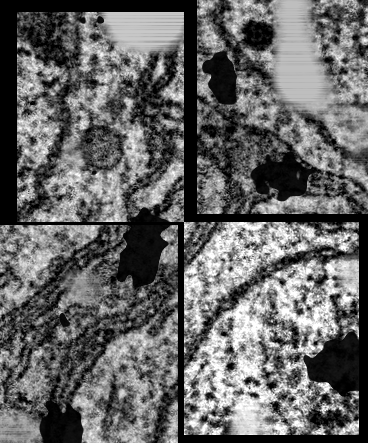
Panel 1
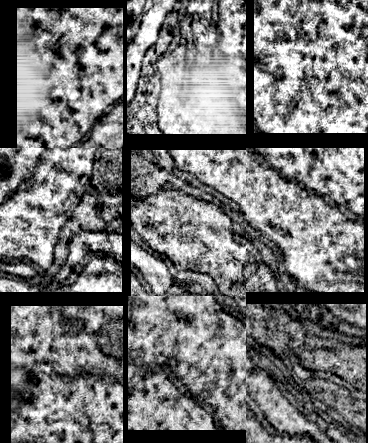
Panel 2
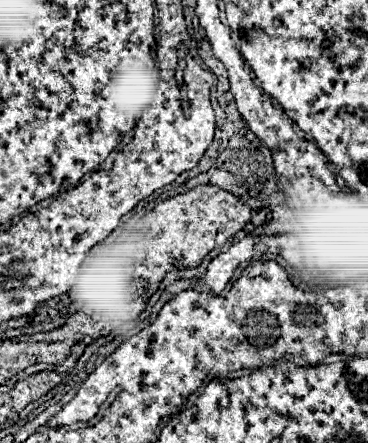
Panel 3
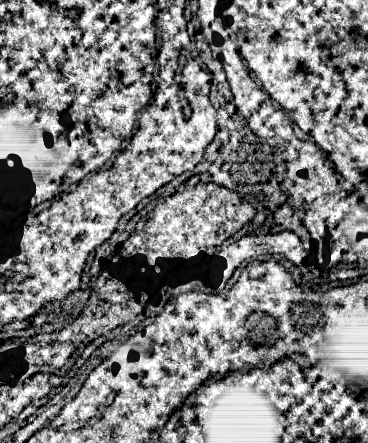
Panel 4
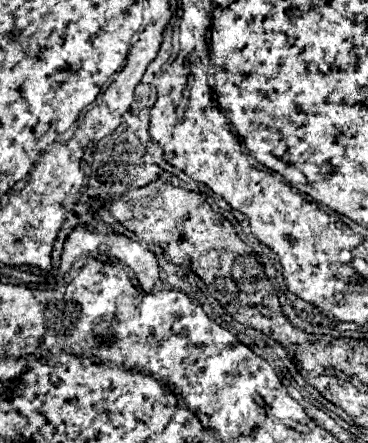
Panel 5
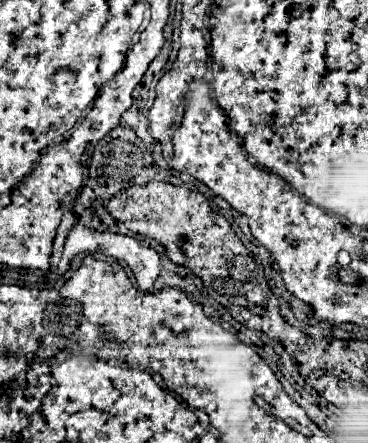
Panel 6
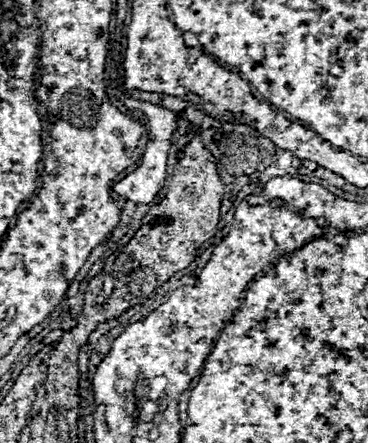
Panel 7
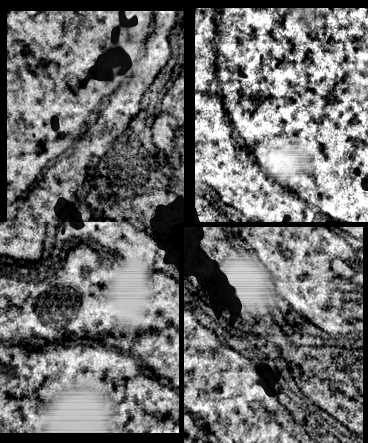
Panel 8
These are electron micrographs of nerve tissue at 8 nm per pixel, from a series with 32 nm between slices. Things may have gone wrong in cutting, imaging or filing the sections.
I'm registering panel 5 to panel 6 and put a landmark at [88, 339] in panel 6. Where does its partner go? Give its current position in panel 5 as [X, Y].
[88, 339]

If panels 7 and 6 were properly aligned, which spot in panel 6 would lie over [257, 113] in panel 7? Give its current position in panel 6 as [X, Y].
[82, 140]

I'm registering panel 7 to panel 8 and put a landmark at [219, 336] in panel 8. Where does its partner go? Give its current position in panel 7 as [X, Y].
[78, 270]

